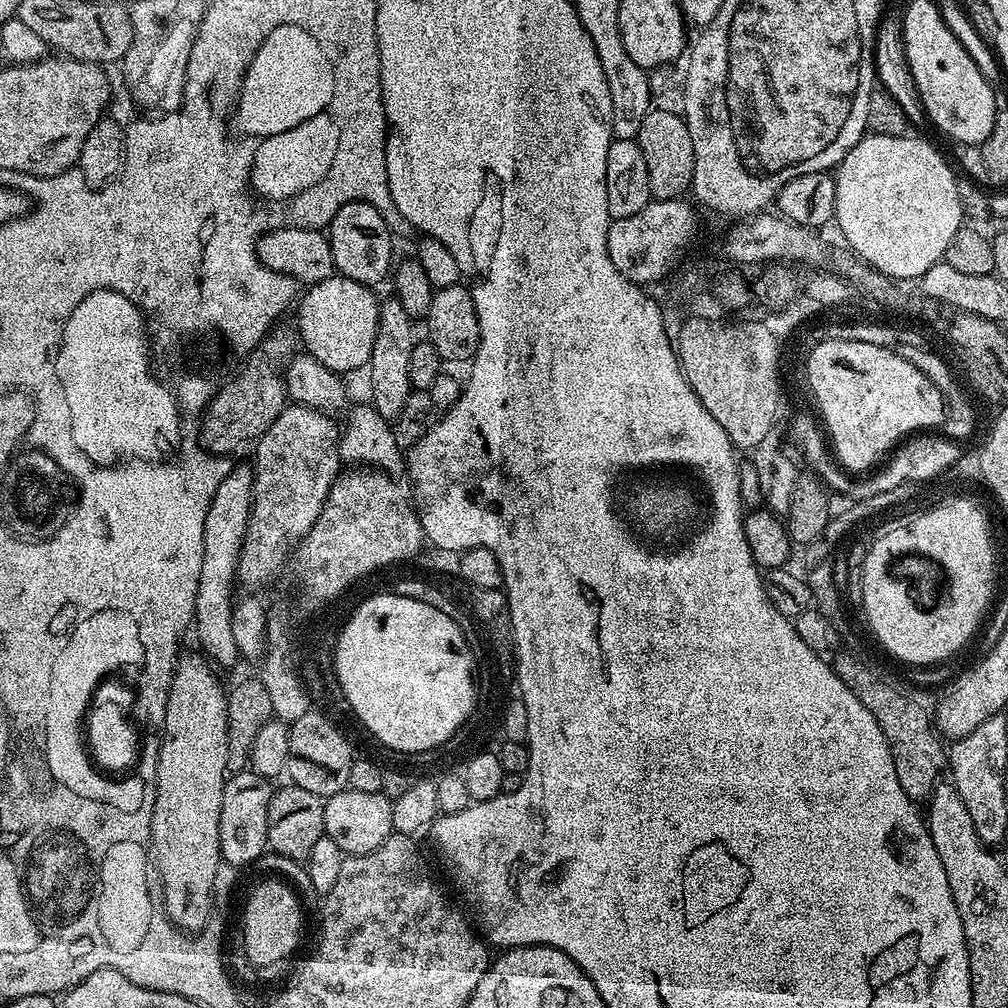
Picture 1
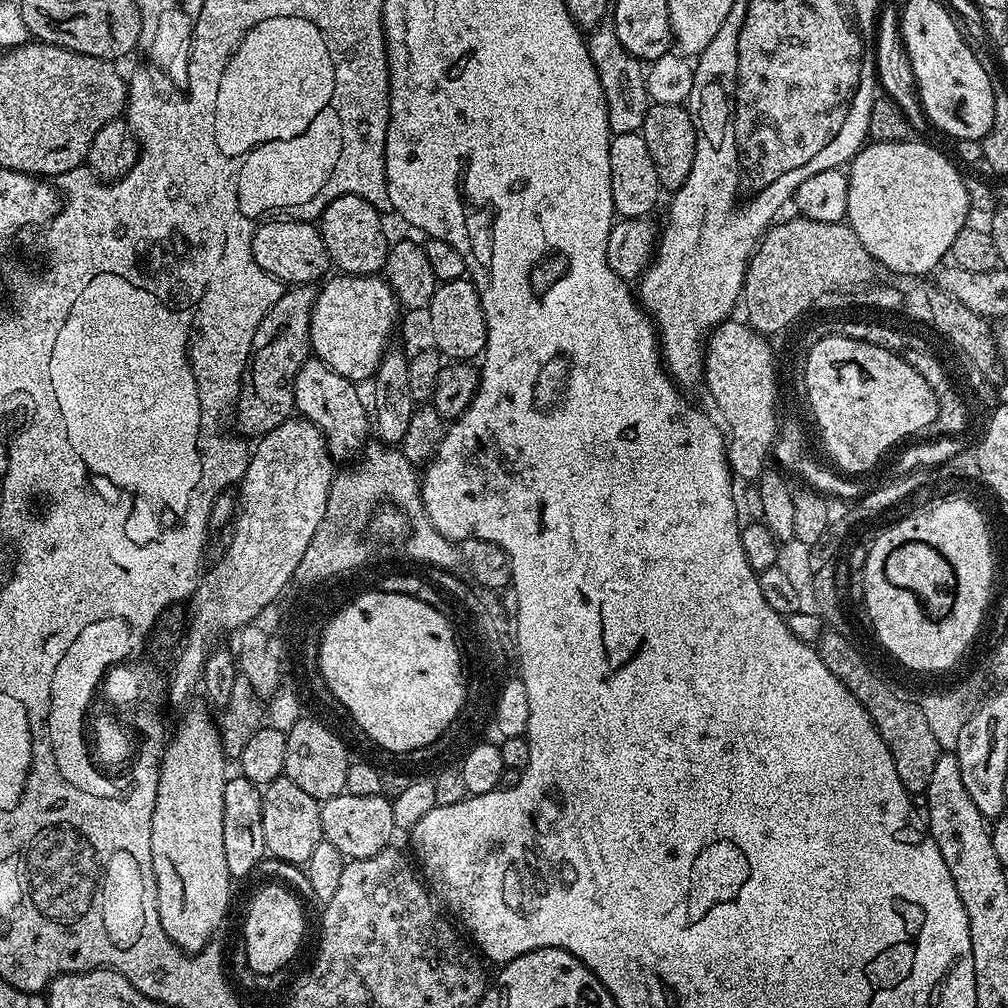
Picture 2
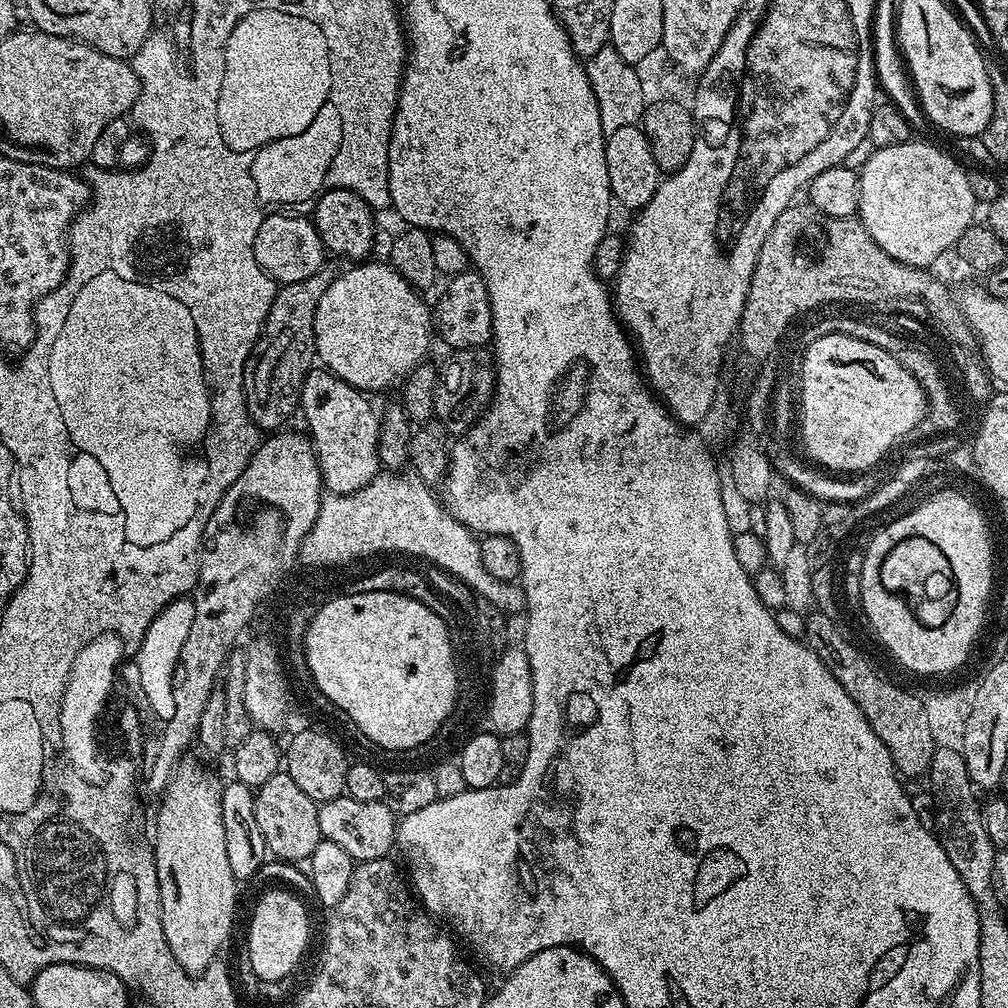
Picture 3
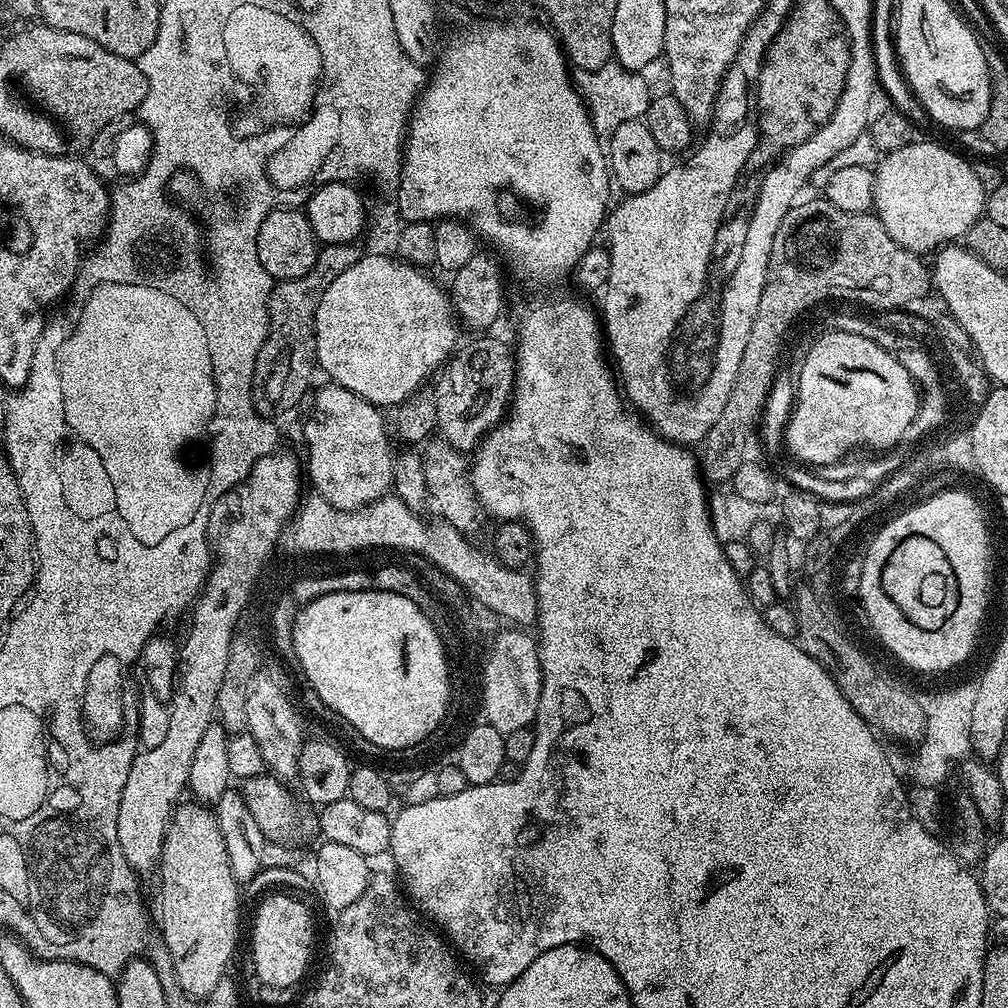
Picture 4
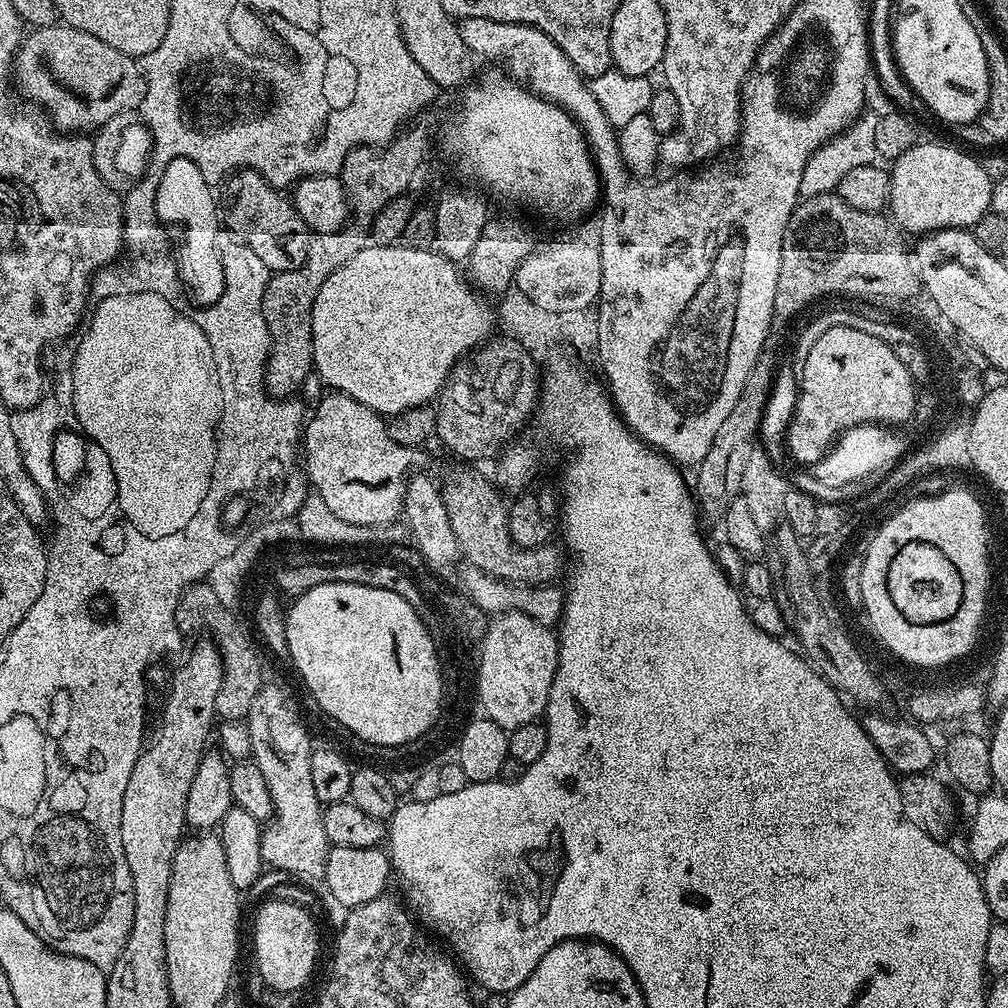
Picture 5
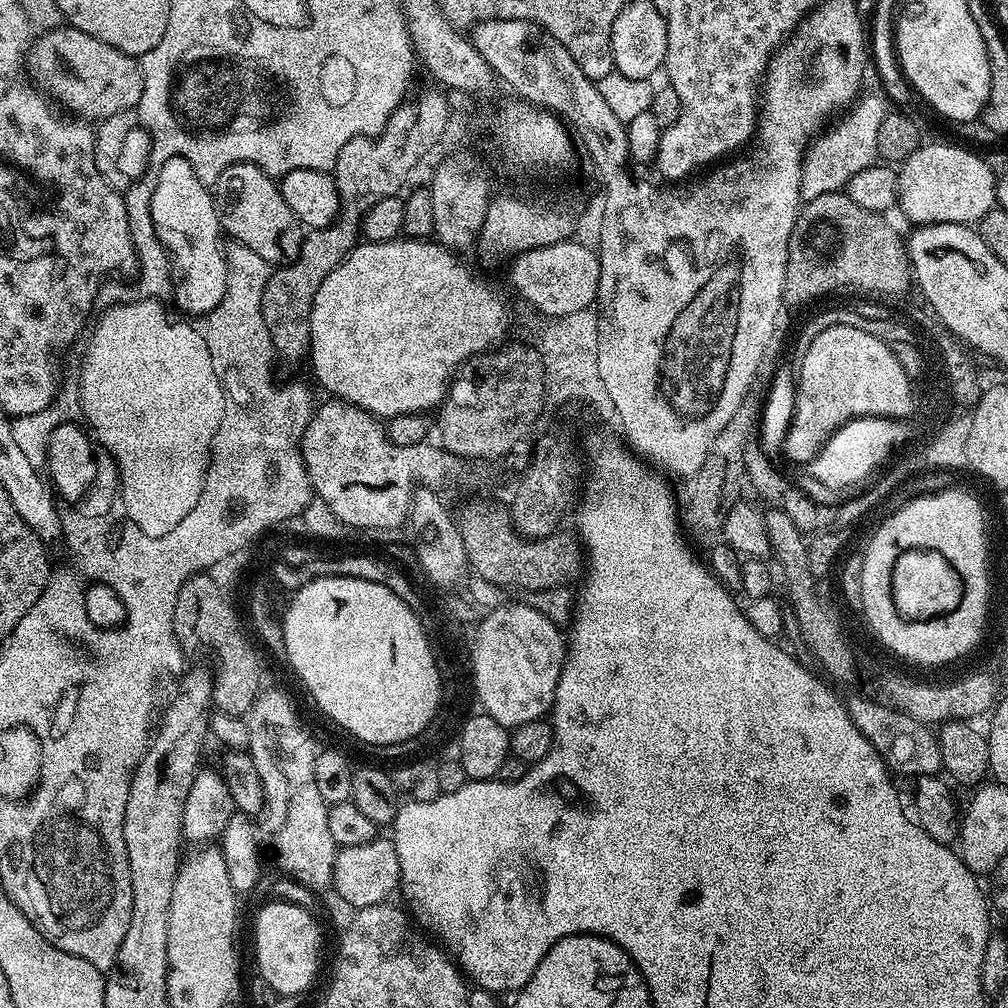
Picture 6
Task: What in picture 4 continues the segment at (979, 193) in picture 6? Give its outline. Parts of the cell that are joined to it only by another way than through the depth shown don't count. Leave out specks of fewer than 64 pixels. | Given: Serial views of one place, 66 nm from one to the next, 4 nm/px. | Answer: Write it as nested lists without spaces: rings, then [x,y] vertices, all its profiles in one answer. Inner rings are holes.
[[[917,142],[910,146],[902,146],[902,150],[889,152],[879,161],[878,167],[875,169],[875,174],[876,202],[874,212],[880,217],[882,226],[889,232],[890,238],[892,238],[898,246],[904,247],[906,251],[917,254],[925,254],[924,252],[929,252],[929,254],[935,253],[937,250],[959,241],[970,230],[970,226],[974,226],[974,222],[985,215],[986,194],[982,190],[982,182],[978,182],[978,177],[974,174],[972,164],[969,163],[969,161],[964,161],[958,153],[951,152],[950,149],[943,148],[940,144],[923,144],[923,142]]]

